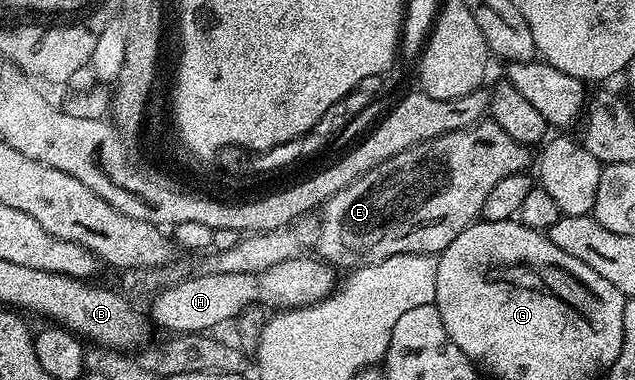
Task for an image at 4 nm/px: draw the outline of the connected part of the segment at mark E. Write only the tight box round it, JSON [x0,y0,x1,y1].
[314,120,533,268]

